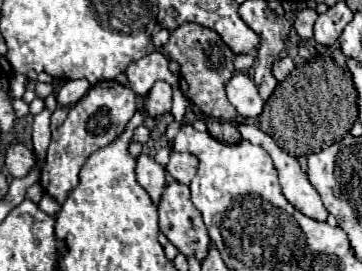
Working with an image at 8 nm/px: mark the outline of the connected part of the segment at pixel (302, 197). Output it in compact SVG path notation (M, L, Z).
M237 125L239 133L243 135L243 139L251 141L253 145L261 145L273 159L277 175L279 175L279 185L283 191L283 197L295 207L299 209L303 215L317 219L317 221L325 221L327 219L327 209L319 197L319 193L315 191L315 187L309 183L307 175L301 171L299 163L295 157L291 157L289 153L285 153L283 149L279 149L275 145L275 141L263 133L261 129L253 127L253 125Z

